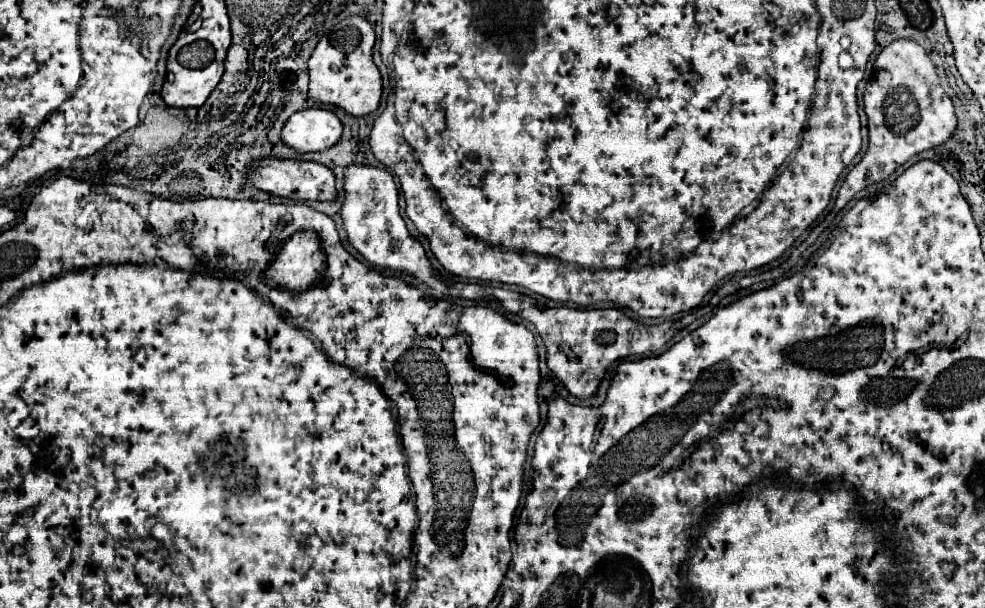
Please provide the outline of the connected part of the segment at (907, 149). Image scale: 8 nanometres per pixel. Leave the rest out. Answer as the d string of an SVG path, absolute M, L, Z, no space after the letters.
M896 40L882 48L874 62L874 78L866 86L864 106L868 116L870 144L864 158L848 172L836 198L836 210L842 210L858 190L886 180L898 166L906 164L922 150L934 148L950 138L956 128L952 100L938 82L934 64L926 50L912 40Z

